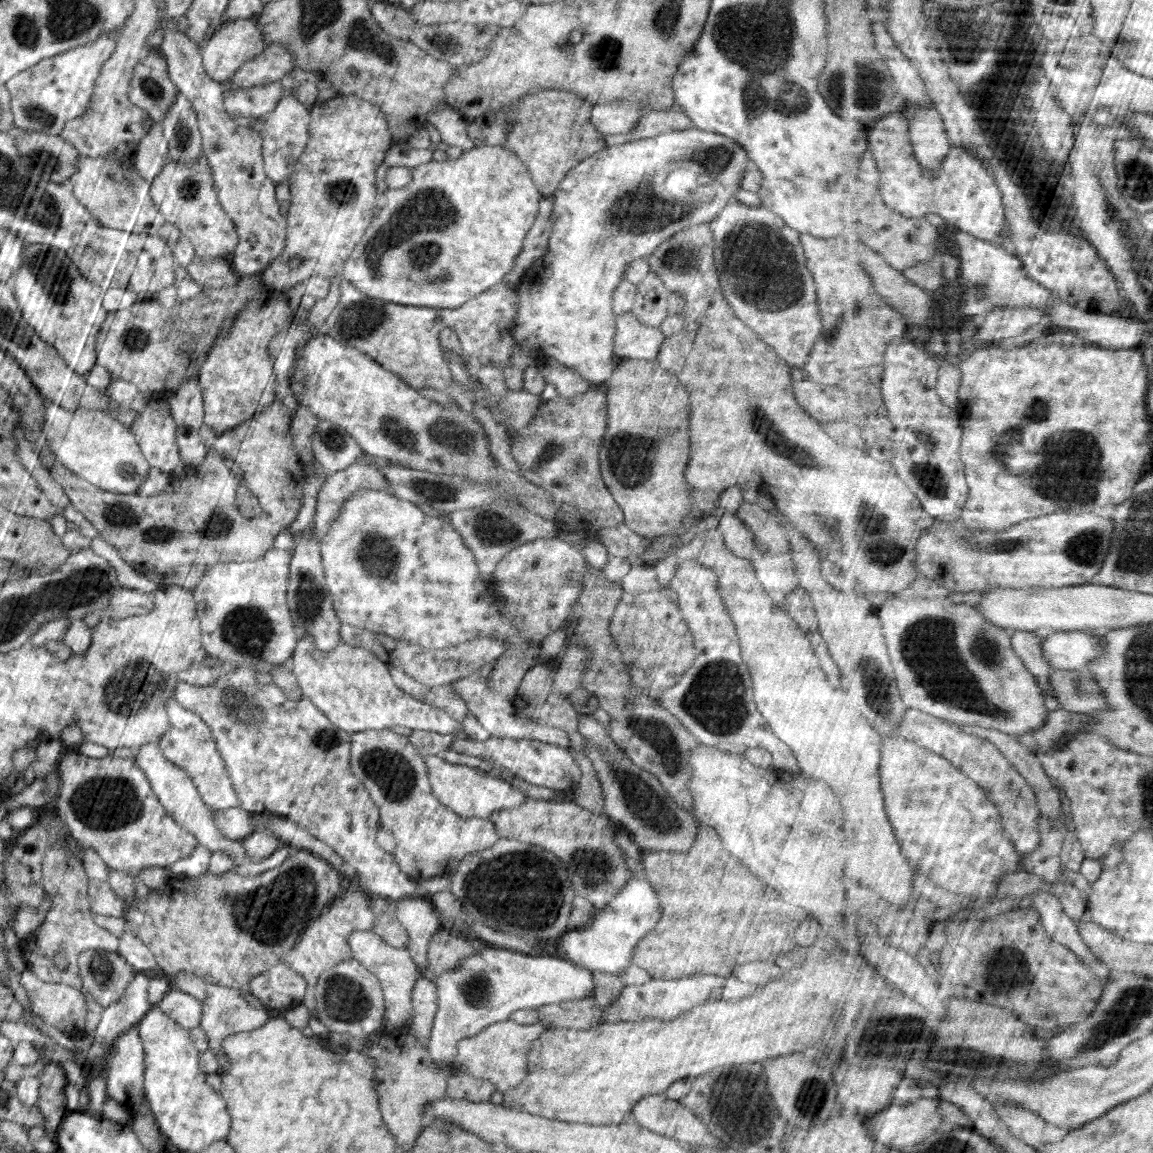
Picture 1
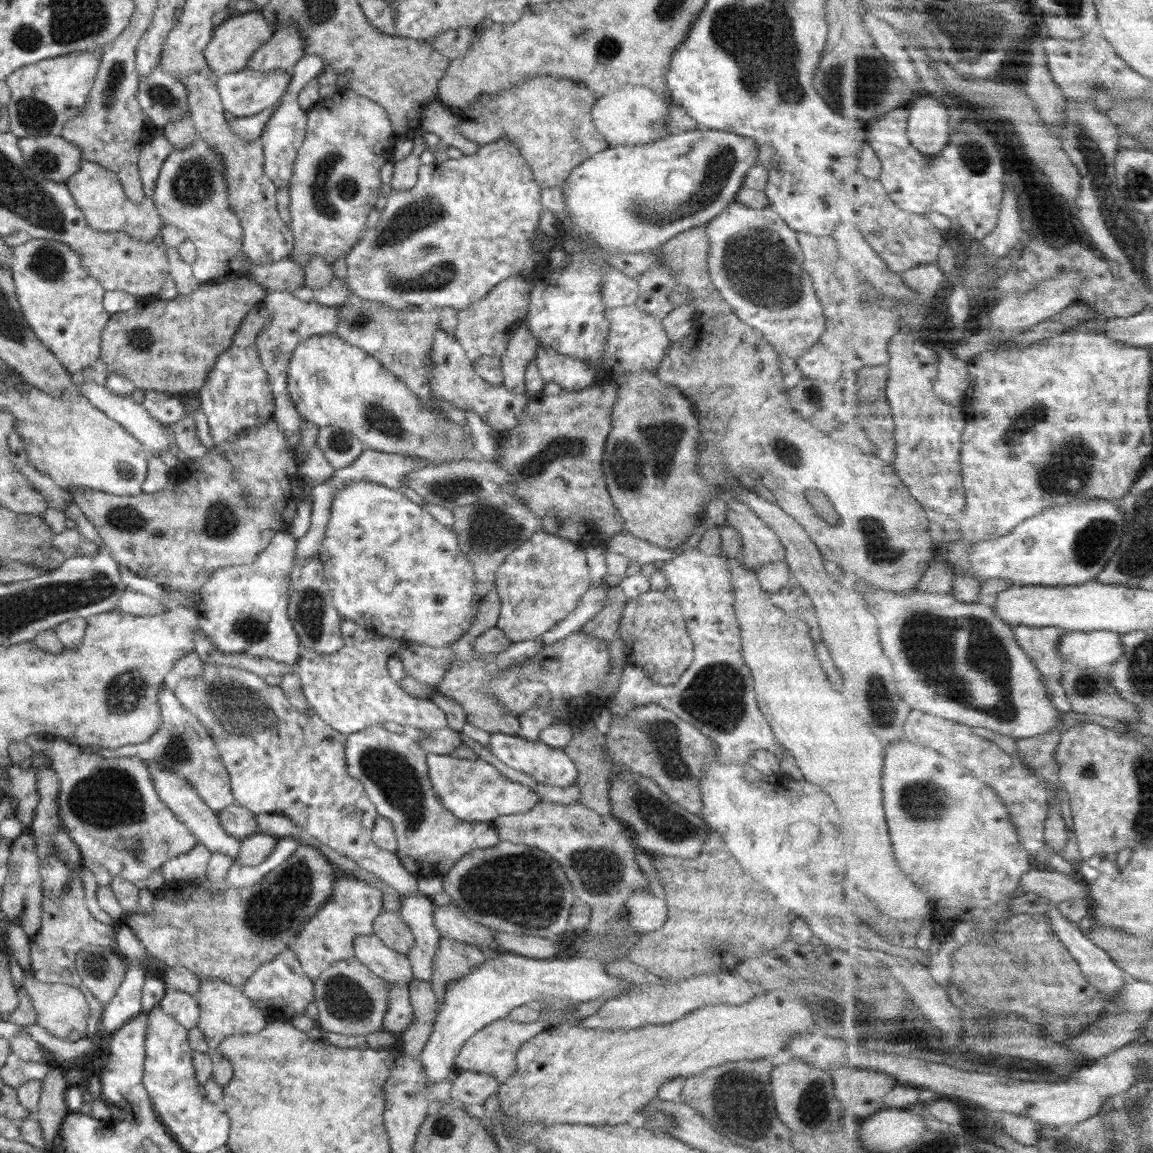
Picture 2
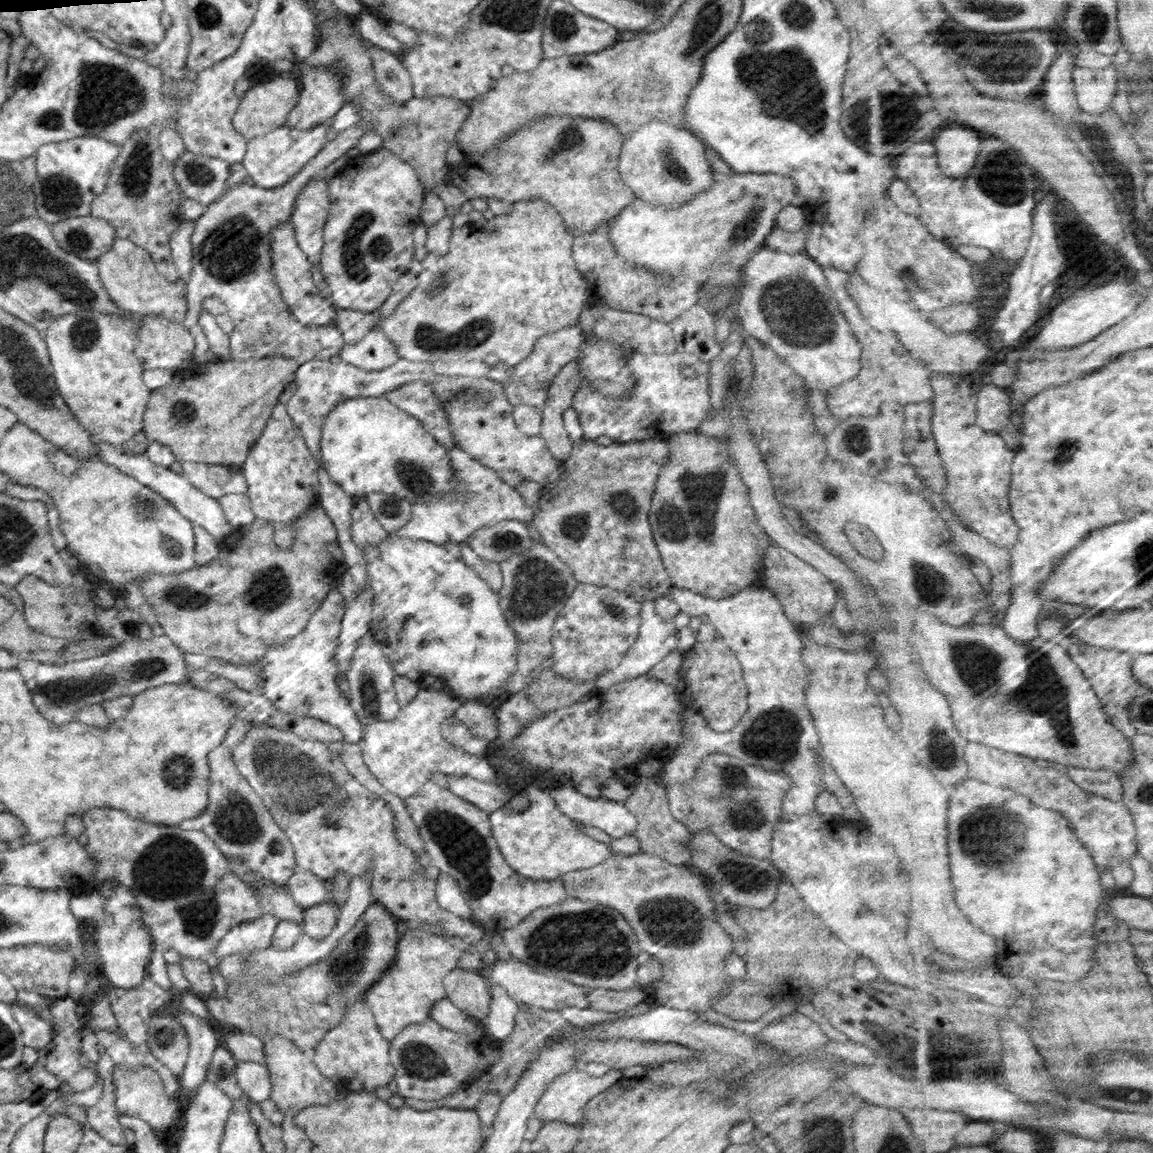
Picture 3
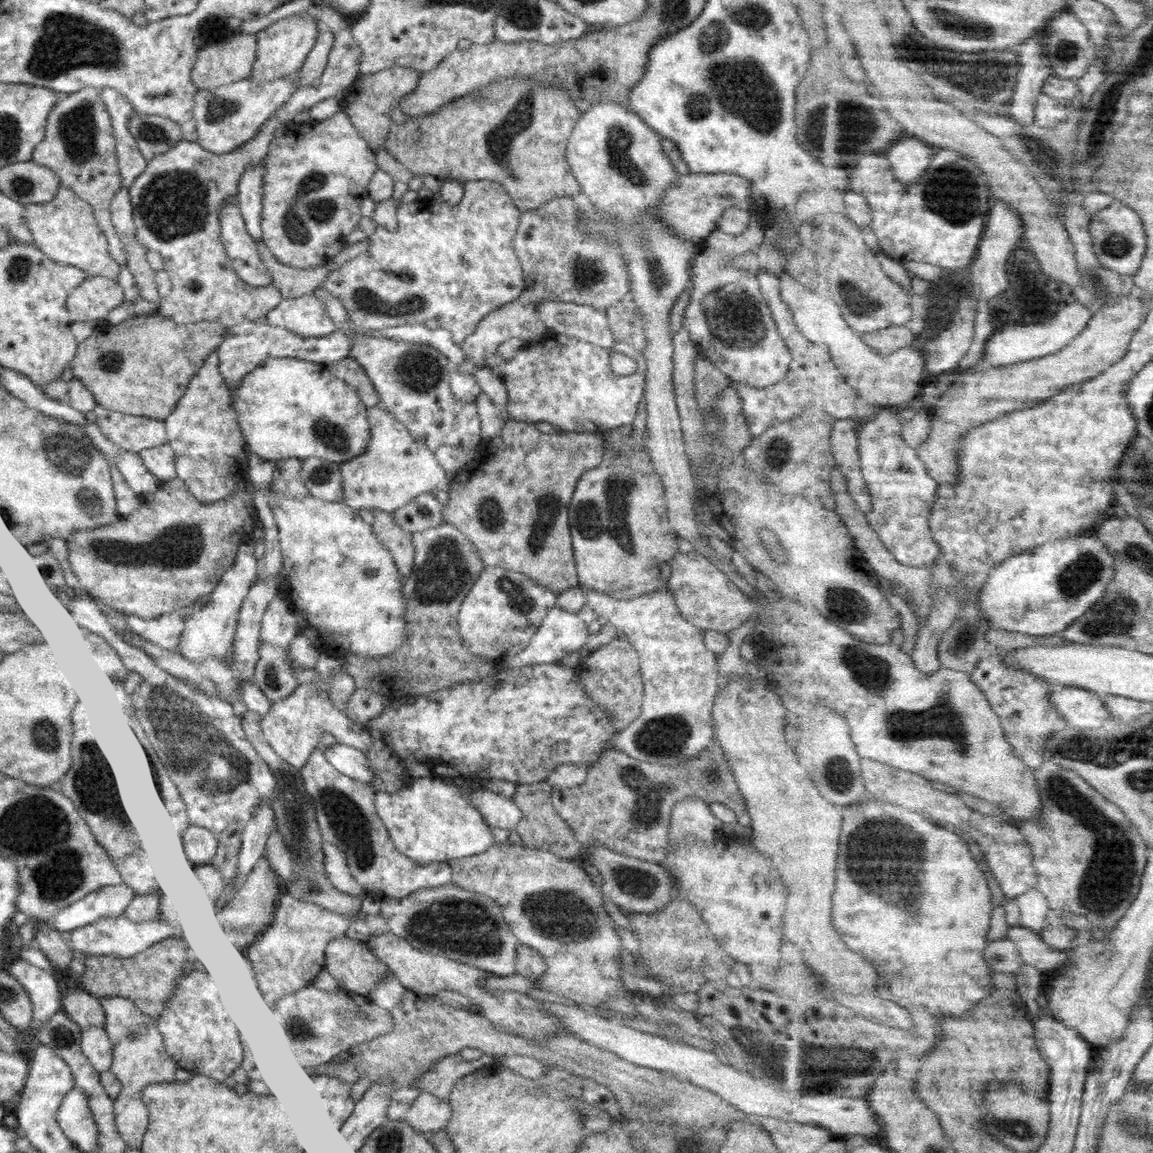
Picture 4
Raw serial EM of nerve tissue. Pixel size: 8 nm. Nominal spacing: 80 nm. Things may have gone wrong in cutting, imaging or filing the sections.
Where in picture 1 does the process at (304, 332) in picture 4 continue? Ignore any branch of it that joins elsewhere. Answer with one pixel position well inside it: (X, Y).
(456, 230)

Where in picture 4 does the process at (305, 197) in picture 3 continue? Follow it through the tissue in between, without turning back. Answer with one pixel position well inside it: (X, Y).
(249, 199)

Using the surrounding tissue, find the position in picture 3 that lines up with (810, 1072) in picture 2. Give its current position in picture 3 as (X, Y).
(887, 1111)

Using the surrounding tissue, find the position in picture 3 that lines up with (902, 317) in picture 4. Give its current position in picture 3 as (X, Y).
(965, 298)

